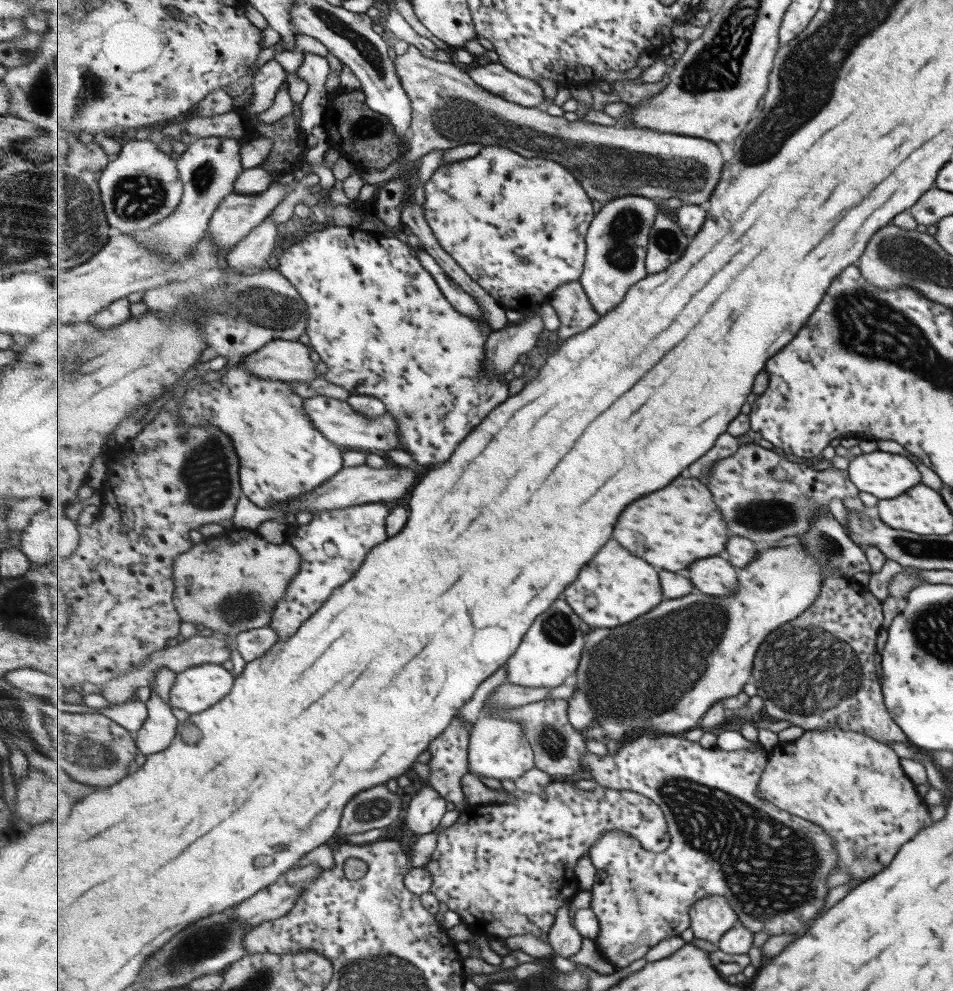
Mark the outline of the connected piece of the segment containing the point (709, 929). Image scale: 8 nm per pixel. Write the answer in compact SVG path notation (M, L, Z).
M725 896L699 900L691 908L690 928L695 938L717 944L727 931L738 924L739 916Z

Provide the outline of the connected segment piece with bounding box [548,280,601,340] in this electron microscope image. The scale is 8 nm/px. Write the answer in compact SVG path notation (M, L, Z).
M580 280L559 286L548 302L560 318L558 330L561 340L590 329L601 318Z

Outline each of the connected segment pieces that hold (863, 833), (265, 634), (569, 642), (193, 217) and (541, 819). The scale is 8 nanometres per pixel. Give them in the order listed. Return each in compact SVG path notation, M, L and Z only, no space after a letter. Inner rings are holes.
M837 728L815 729L804 731L799 738L793 741L779 742L772 751L769 750L767 753L769 753L769 762L765 771L763 771L759 791L762 792L768 802L822 827L827 835L831 837L835 851L839 848L839 858L837 858L839 860L839 868L845 868L850 878L860 878L863 881L863 879L876 875L891 862L891 858L895 856L895 852L897 852L899 846L905 844L907 840L911 840L917 834L917 830L921 830L923 826L929 826L931 824L927 805L923 802L923 798L917 794L915 785L903 774L899 766L899 758L895 755L895 752L889 745L881 744L881 742L877 742L867 735L859 734L859 732L839 730Z
M271 626L243 631L236 636L239 651L247 663L258 661L276 645L278 640L277 630L273 630Z
M559 598L546 613L535 619L516 654L506 663L507 682L525 688L557 688L579 669L585 646L581 617L565 598Z
M219 136L189 141L189 147L177 160L179 176L184 184L183 201L179 203L179 209L149 229L131 231L131 238L155 254L163 254L175 262L185 260L199 246L199 240L205 236L221 201L234 193L236 179L243 171L241 144L241 139Z
M552 781L547 785L545 795L522 792L519 800L514 804L471 805L463 810L459 818L450 827L446 827L444 831L441 831L438 835L437 846L433 853L431 853L428 862L425 864L427 870L431 872L431 878L434 878L431 893L438 901L444 902L448 910L457 912L457 914L461 916L462 922L469 928L472 934L485 936L487 938L493 936L503 939L511 936L535 934L535 936L539 936L539 938L543 938L543 940L547 942L549 941L549 930L551 930L551 926L555 924L559 909L563 908L571 898L577 897L581 892L577 874L573 873L575 872L577 862L579 862L581 858L585 858L585 856L589 857L591 848L597 844L597 840L599 840L603 834L613 832L613 830L631 834L633 838L637 838L637 840L643 844L645 850L654 853L666 851L671 846L670 829L668 828L668 820L666 819L666 814L663 812L663 809L651 798L631 790L617 790L611 787L597 785L592 791L587 791L577 789L577 786L571 782L562 783Z

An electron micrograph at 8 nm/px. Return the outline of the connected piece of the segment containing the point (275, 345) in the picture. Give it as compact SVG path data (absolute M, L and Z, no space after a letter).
M276 340L242 359L245 368L265 380L299 381L309 384L320 372L311 360L314 351L299 341Z

